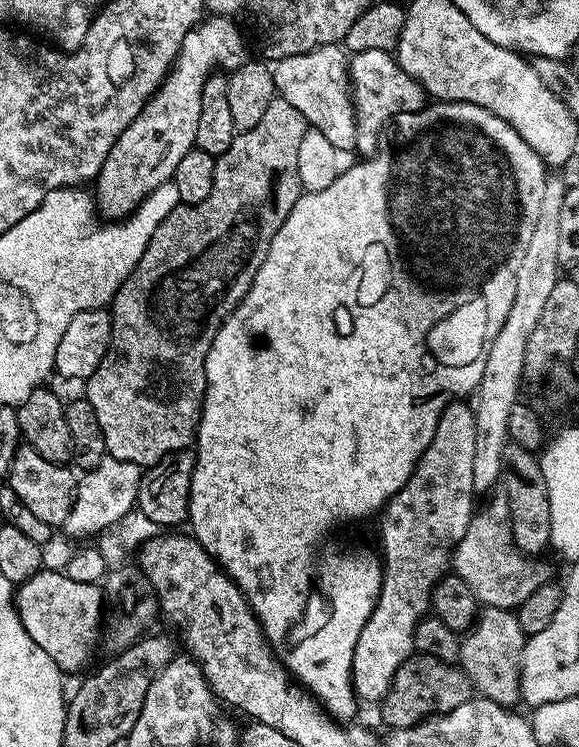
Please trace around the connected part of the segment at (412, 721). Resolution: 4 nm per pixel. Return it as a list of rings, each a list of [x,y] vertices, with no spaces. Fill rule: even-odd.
[[[413,654],[402,662],[402,666],[398,666],[390,690],[379,701],[380,716],[388,723],[389,729],[409,728],[430,716],[454,710],[473,696],[472,682],[463,668],[438,658]]]

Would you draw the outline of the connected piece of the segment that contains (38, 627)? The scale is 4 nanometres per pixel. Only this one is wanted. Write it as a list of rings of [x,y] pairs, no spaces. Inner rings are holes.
[[[42,570],[15,589],[14,599],[16,613],[20,616],[26,634],[30,634],[30,638],[38,642],[38,646],[42,646],[50,658],[54,658],[61,673],[76,672],[91,658],[92,647],[98,644],[98,633],[102,628],[100,584],[74,582],[74,578],[64,575],[60,570]]]

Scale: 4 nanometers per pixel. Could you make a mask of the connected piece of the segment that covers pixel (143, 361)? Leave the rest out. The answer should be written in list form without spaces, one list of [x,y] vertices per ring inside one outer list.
[[[279,98],[270,102],[266,106],[266,114],[262,114],[262,122],[254,126],[254,130],[237,132],[236,137],[230,142],[230,150],[226,154],[216,157],[214,166],[214,186],[206,198],[197,204],[176,205],[166,218],[154,230],[154,238],[150,238],[150,246],[146,254],[134,266],[134,270],[122,282],[122,286],[117,290],[116,296],[112,299],[110,311],[112,313],[112,340],[108,344],[106,354],[102,362],[94,370],[94,374],[89,376],[83,385],[83,395],[94,406],[94,415],[98,417],[98,426],[102,426],[102,438],[104,439],[104,451],[111,459],[122,462],[134,462],[141,466],[151,466],[162,458],[166,458],[175,452],[182,452],[193,447],[196,438],[196,428],[200,424],[200,411],[204,405],[204,395],[206,394],[206,354],[210,354],[210,346],[214,342],[214,334],[223,326],[224,319],[229,316],[242,302],[242,298],[250,290],[254,282],[254,274],[258,274],[258,266],[266,258],[266,250],[270,250],[270,242],[274,234],[286,222],[290,210],[298,202],[302,195],[300,179],[298,178],[298,145],[302,143],[302,134],[309,128],[309,124],[304,120],[302,114],[288,102]]]

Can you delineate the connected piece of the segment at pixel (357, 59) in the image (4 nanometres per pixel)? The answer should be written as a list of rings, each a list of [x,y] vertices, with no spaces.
[[[362,50],[355,53],[348,61],[348,78],[351,100],[356,114],[355,151],[361,157],[367,158],[376,151],[378,137],[392,117],[424,107],[426,93],[417,80],[410,78],[410,74],[406,74],[406,70],[400,68],[396,63],[395,55],[386,50]]]

